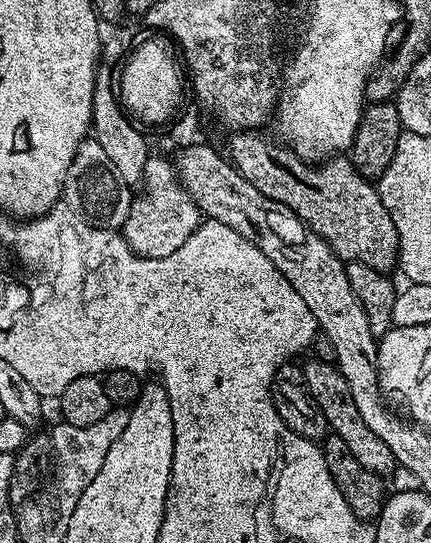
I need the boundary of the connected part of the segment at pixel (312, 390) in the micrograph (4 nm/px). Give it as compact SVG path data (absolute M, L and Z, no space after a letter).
M308 359L301 369L301 380L307 386L307 394L315 400L315 406L325 415L327 428L332 433L341 435L342 441L349 447L349 451L360 461L365 468L380 475L388 475L397 469L397 462L393 451L365 427L361 415L357 415L357 407L353 403L353 394L349 392L349 383L345 383L345 375L341 375L339 366L330 365L324 361Z

